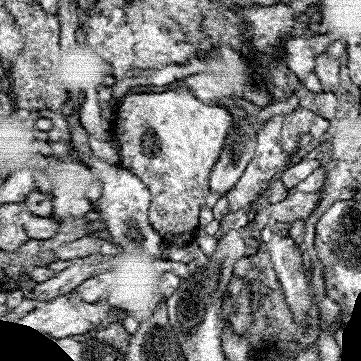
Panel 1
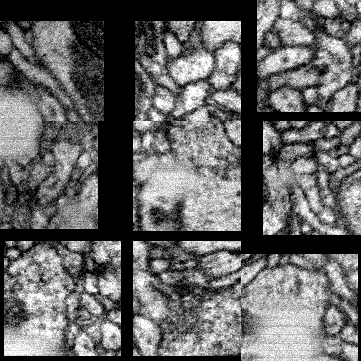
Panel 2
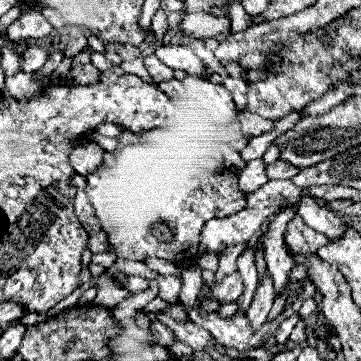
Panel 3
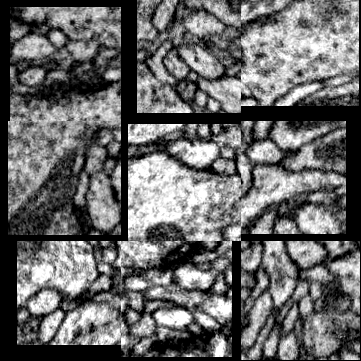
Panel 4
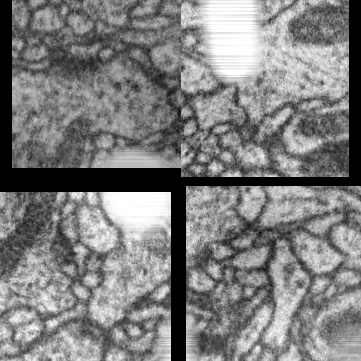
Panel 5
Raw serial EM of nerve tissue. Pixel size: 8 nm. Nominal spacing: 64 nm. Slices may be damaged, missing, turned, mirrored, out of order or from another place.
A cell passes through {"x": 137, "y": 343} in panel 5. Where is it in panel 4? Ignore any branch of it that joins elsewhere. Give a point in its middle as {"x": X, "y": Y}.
{"x": 144, "y": 329}

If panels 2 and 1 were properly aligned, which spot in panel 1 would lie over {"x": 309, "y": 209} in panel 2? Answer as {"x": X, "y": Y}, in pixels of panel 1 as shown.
{"x": 99, "y": 95}

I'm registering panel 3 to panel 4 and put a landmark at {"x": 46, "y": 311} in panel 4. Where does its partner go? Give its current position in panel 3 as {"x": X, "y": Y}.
{"x": 11, "y": 318}

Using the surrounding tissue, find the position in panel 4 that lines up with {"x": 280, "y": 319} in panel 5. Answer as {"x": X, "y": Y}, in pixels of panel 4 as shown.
{"x": 275, "y": 321}

